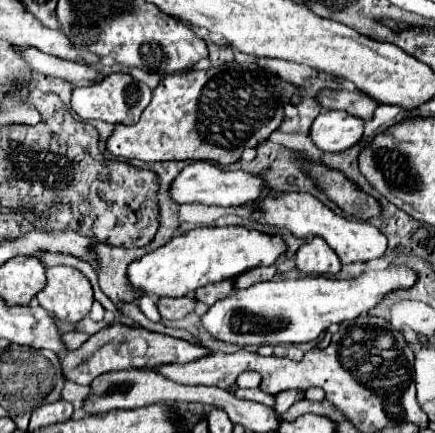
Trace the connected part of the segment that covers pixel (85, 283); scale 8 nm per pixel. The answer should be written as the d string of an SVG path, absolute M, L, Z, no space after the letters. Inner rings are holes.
M66 265L50 267L46 277L46 287L36 295L38 303L60 321L82 321L94 303L90 281L78 269Z

